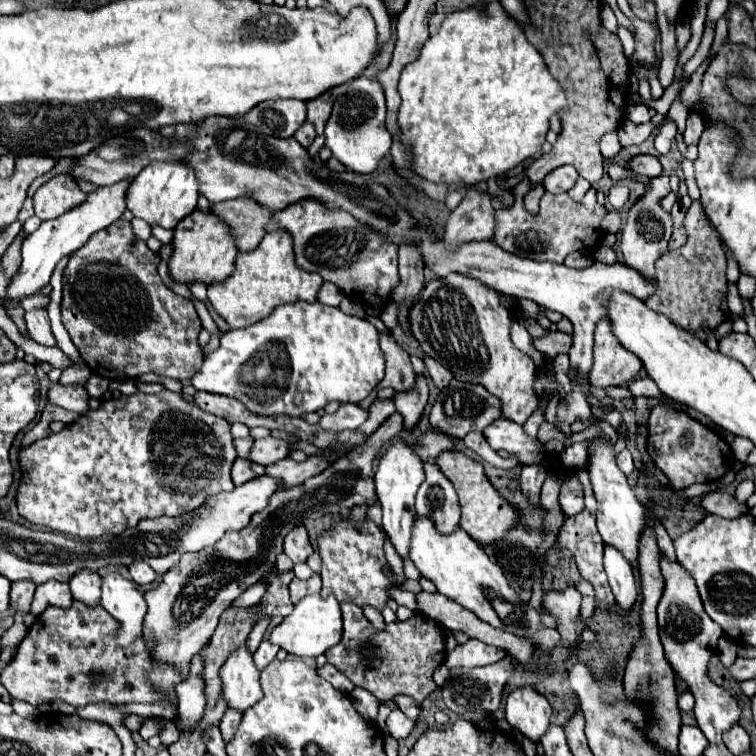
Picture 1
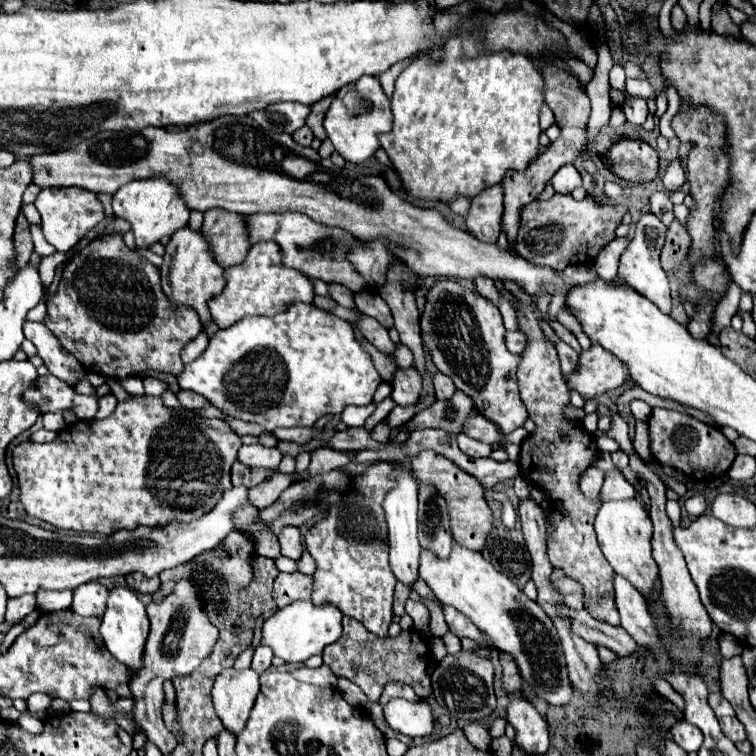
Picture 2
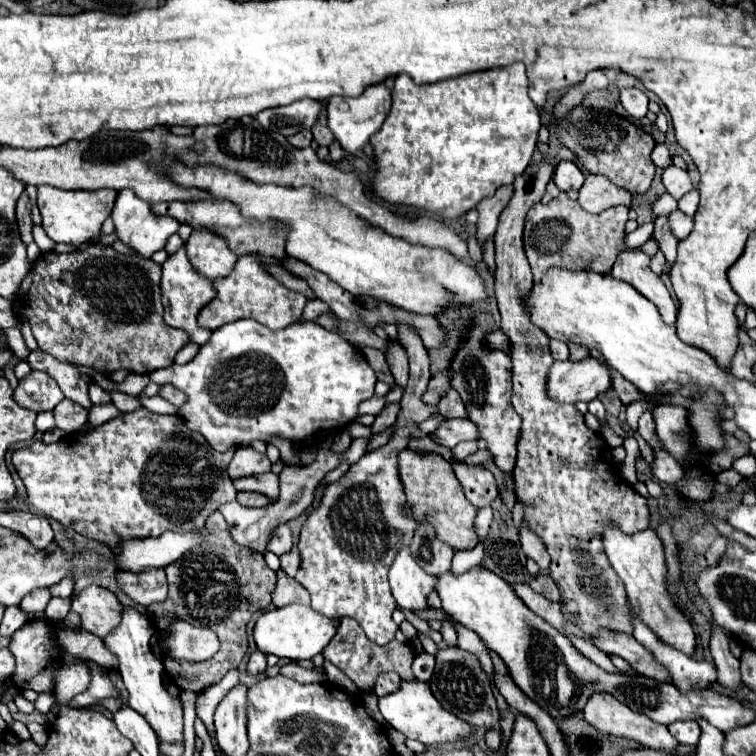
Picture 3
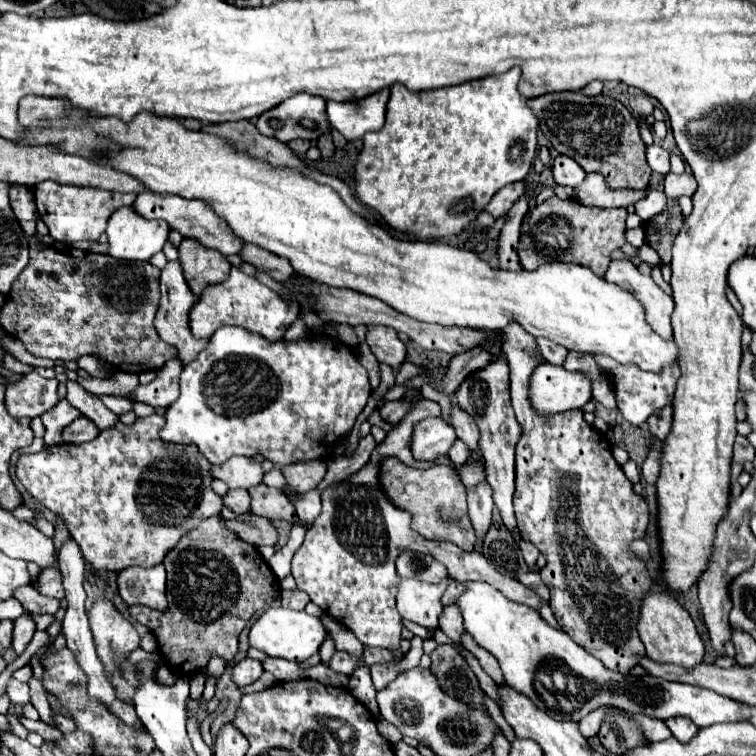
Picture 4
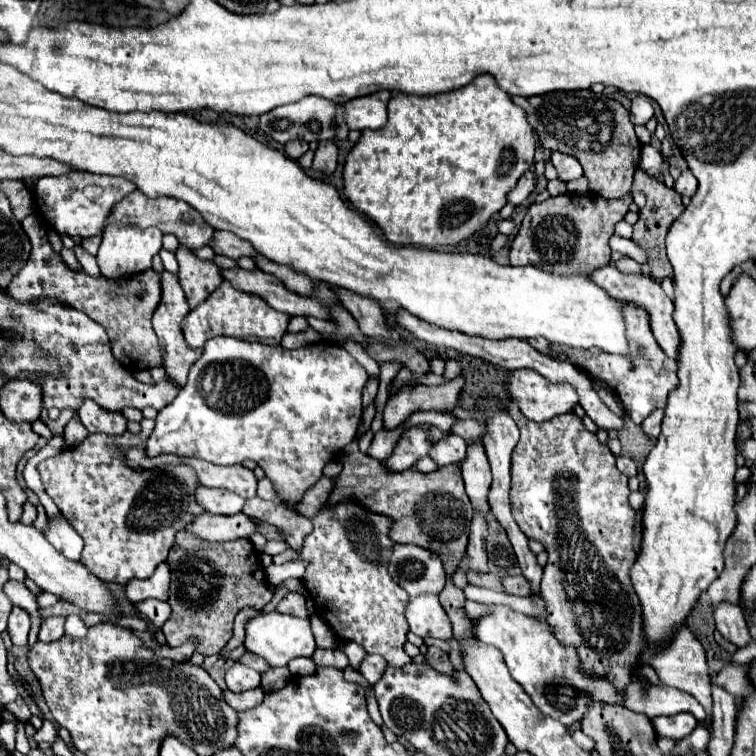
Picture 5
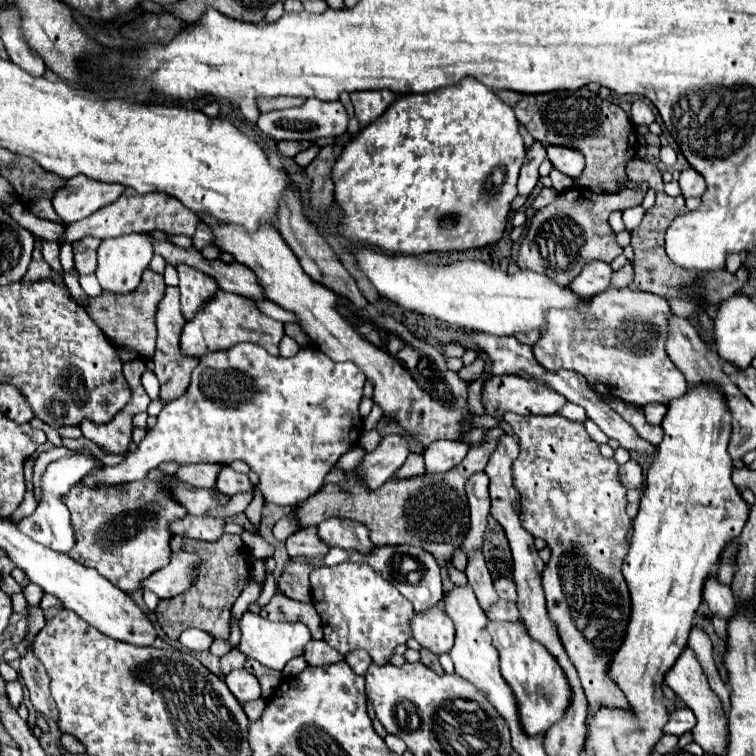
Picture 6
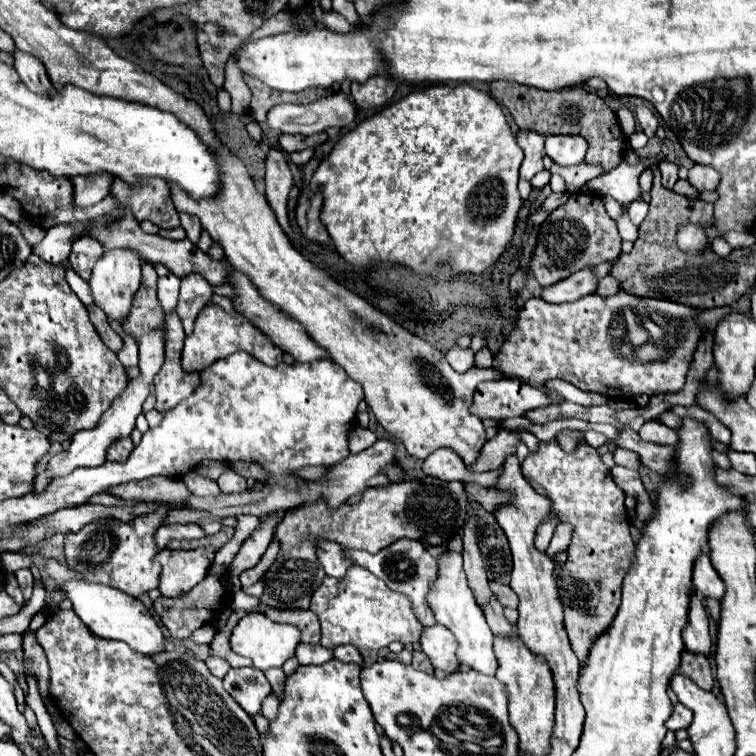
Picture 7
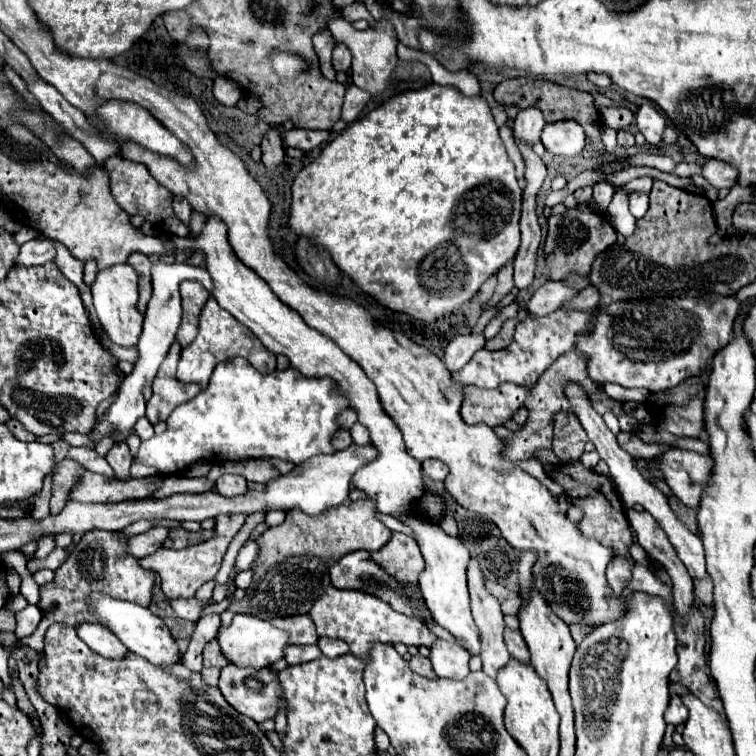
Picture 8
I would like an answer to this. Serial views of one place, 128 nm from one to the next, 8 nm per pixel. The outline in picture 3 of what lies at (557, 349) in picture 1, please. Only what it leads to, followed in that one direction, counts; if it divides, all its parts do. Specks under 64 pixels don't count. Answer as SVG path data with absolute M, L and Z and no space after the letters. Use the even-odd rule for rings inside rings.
M500 330L492 332L492 336L488 336L486 340L486 346L492 344L494 350L502 350L502 352L508 352L508 338L504 338L504 334Z

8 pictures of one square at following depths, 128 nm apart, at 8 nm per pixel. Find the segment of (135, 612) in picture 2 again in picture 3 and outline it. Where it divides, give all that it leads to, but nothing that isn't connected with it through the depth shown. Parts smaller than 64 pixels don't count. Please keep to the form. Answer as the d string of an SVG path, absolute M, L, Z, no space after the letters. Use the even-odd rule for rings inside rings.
M124 608L122 612L122 624L106 638L106 646L110 648L110 652L114 652L120 660L120 674L122 680L128 688L130 694L130 706L142 714L146 718L146 722L154 728L156 736L160 742L168 742L168 744L180 744L184 742L184 734L182 734L182 702L180 696L172 696L168 692L168 688L162 682L164 676L164 664L162 660L158 660L154 656L154 652L150 650L150 638L154 634L154 628L148 620L148 616L138 614L132 608Z

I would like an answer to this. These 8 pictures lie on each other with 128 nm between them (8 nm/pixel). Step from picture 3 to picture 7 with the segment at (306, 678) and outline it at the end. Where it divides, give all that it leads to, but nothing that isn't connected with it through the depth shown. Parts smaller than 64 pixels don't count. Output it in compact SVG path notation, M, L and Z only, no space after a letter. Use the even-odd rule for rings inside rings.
M210 656L210 658L206 658L204 662L206 662L208 670L212 672L212 676L216 676L216 678L222 678L222 676L224 676L224 674L230 670L230 664L228 664L226 660L216 658L216 656Z

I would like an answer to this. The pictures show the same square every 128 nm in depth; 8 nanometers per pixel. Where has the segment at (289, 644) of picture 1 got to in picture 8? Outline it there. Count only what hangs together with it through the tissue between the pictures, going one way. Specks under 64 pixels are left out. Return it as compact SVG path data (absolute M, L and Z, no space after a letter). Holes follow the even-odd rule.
M236 614L228 628L222 626L218 630L218 644L220 644L220 652L230 664L252 666L260 670L282 658L282 650L288 644L288 632L274 628L268 620L260 620L260 618L246 616L246 614Z

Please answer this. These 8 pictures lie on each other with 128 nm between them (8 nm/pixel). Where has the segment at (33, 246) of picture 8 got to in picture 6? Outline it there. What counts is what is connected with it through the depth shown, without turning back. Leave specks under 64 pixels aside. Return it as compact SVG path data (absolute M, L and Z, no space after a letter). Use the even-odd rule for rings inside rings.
M126 188L116 202L96 210L92 216L84 218L84 220L66 224L64 234L60 238L60 244L72 244L84 236L96 236L96 238L104 240L104 238L114 238L114 236L132 234L132 232L150 232L152 228L158 228L166 234L188 234L188 236L192 236L196 224L198 224L196 214L192 214L178 198L164 194L164 192L150 192L150 194L140 196L136 190Z

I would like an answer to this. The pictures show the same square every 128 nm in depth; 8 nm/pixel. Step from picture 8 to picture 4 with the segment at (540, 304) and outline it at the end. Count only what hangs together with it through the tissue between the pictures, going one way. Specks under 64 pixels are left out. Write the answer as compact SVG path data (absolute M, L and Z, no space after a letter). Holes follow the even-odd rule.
M616 260L608 266L604 280L632 292L636 300L644 306L650 328L664 340L672 338L670 314L674 310L674 300L650 276L640 274L638 268L628 260Z

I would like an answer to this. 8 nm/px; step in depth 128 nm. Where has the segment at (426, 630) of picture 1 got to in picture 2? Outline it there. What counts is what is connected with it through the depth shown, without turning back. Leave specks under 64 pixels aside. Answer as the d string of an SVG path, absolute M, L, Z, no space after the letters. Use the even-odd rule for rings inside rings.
M344 616L342 626L342 636L322 652L324 664L330 666L336 676L358 684L372 702L378 702L382 688L388 682L406 682L420 698L428 698L432 694L430 676L426 674L426 668L432 662L432 654L428 654L428 644L416 630L404 630L396 638L378 638L368 634L368 630L350 616Z

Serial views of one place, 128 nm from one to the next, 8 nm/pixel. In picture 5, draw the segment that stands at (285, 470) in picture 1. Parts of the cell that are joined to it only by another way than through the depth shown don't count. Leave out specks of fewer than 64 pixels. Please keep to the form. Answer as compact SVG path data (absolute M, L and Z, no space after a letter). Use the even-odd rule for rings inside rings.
M206 486L196 488L196 502L210 514L238 514L244 506L244 498L236 496L234 492Z

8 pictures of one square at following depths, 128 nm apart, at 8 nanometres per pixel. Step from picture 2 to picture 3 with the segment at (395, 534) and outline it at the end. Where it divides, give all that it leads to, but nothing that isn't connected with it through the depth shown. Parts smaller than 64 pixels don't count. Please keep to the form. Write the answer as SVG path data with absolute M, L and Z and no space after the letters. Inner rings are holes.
M402 548L396 554L396 560L390 568L390 588L396 604L404 610L426 610L428 594L436 590L436 578L428 576L416 560L412 560L408 548Z

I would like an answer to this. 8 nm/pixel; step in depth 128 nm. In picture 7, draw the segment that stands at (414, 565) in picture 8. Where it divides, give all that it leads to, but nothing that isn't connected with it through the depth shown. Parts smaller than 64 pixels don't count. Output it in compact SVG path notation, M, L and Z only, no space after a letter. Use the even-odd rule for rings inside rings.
M402 538L402 540L390 544L388 548L380 550L376 554L370 554L370 552L346 552L346 556L350 560L354 560L358 566L368 568L380 580L384 580L388 584L388 588L406 594L408 600L412 602L412 612L416 614L416 618L424 626L434 626L436 624L436 620L432 616L432 610L428 608L428 602L426 602L428 584L436 578L436 562L434 562L434 558L426 552L426 548L420 542Z

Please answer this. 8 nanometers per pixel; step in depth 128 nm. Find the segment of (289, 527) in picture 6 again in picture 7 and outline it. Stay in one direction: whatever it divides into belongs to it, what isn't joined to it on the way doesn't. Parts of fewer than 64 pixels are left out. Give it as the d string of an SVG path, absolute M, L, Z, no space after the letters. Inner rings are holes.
M274 540L274 542L270 542L270 546L268 546L266 554L262 556L262 560L258 562L258 566L254 566L254 568L250 568L250 570L246 570L246 572L240 574L242 586L252 586L252 584L256 584L256 582L262 578L262 574L266 572L266 568L270 566L270 562L276 560L276 554L278 554L278 542Z

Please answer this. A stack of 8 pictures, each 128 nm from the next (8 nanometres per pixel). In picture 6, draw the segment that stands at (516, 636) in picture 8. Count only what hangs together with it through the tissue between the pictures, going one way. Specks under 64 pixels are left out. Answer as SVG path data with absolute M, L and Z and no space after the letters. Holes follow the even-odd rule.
M472 552L472 556L468 556L466 576L468 576L468 582L476 594L482 610L488 612L490 606L498 602L498 594L492 586L492 578L490 578L490 572L486 568L482 552Z

